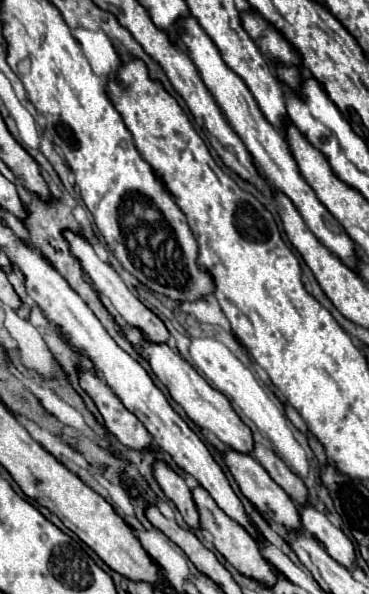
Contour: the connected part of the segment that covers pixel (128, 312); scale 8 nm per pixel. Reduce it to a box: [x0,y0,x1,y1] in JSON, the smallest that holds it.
[62,229,170,343]

